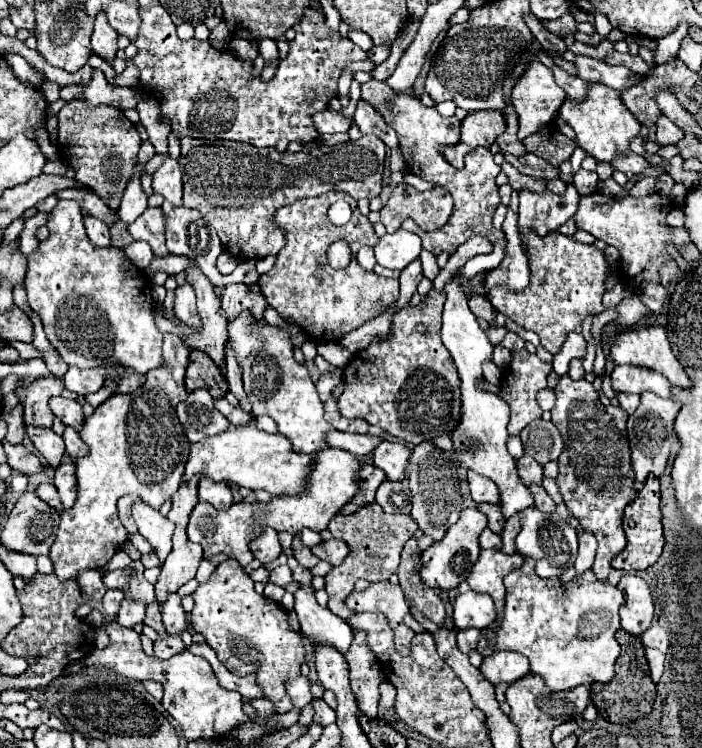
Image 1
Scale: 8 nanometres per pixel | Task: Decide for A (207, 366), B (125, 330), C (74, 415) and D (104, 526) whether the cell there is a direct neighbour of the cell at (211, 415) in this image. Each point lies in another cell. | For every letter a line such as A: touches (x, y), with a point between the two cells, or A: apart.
A: touches (205, 390)
B: apart
C: apart
D: touches (179, 420)

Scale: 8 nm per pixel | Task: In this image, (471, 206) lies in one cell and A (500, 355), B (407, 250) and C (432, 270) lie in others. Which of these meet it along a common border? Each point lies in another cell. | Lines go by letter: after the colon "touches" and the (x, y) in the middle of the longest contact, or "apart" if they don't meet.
A: apart
B: touches (415, 234)
C: touches (430, 252)

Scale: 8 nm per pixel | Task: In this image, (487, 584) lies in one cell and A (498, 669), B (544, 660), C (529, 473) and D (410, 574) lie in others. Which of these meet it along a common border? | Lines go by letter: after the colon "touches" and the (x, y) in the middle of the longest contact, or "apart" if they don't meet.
A: apart
B: touches (505, 589)
C: apart
D: apart

